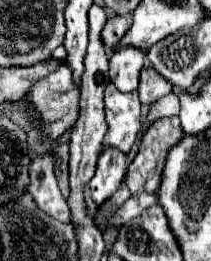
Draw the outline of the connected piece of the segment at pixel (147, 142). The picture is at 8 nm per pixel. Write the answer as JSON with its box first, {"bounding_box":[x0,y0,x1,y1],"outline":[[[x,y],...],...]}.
{"bounding_box":[124,116,184,194],"outline":[[[178,116],[160,118],[146,130],[146,134],[140,140],[138,152],[132,164],[128,166],[128,172],[124,178],[132,194],[138,194],[144,190],[146,192],[158,190],[166,154],[174,144],[180,142],[182,136],[184,132],[182,132]]]}

